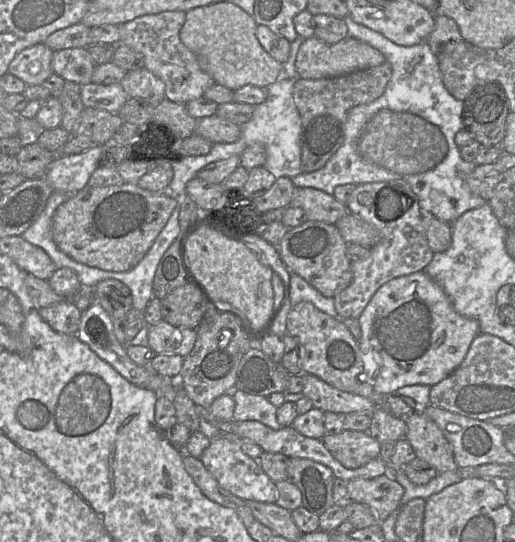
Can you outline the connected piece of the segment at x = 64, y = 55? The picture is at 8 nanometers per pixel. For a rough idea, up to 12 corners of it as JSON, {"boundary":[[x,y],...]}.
{"boundary":[[87,47],[55,51],[53,72],[85,85],[96,68]]}

